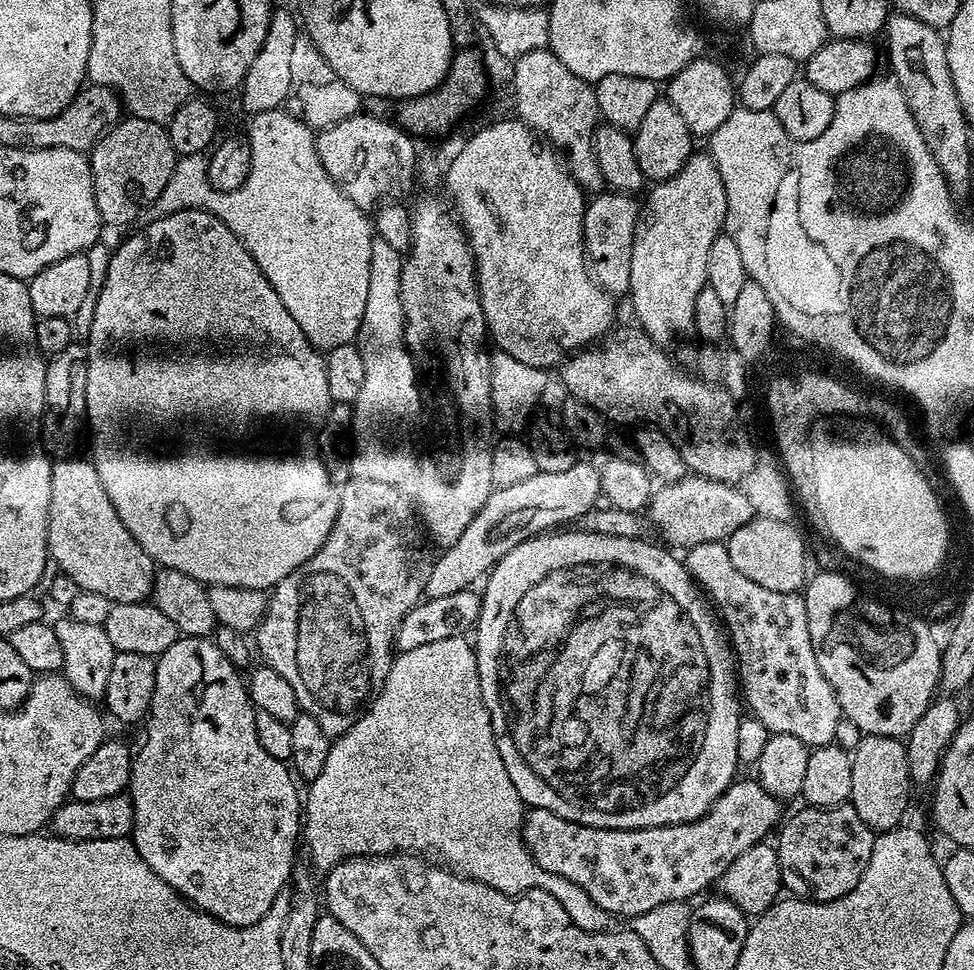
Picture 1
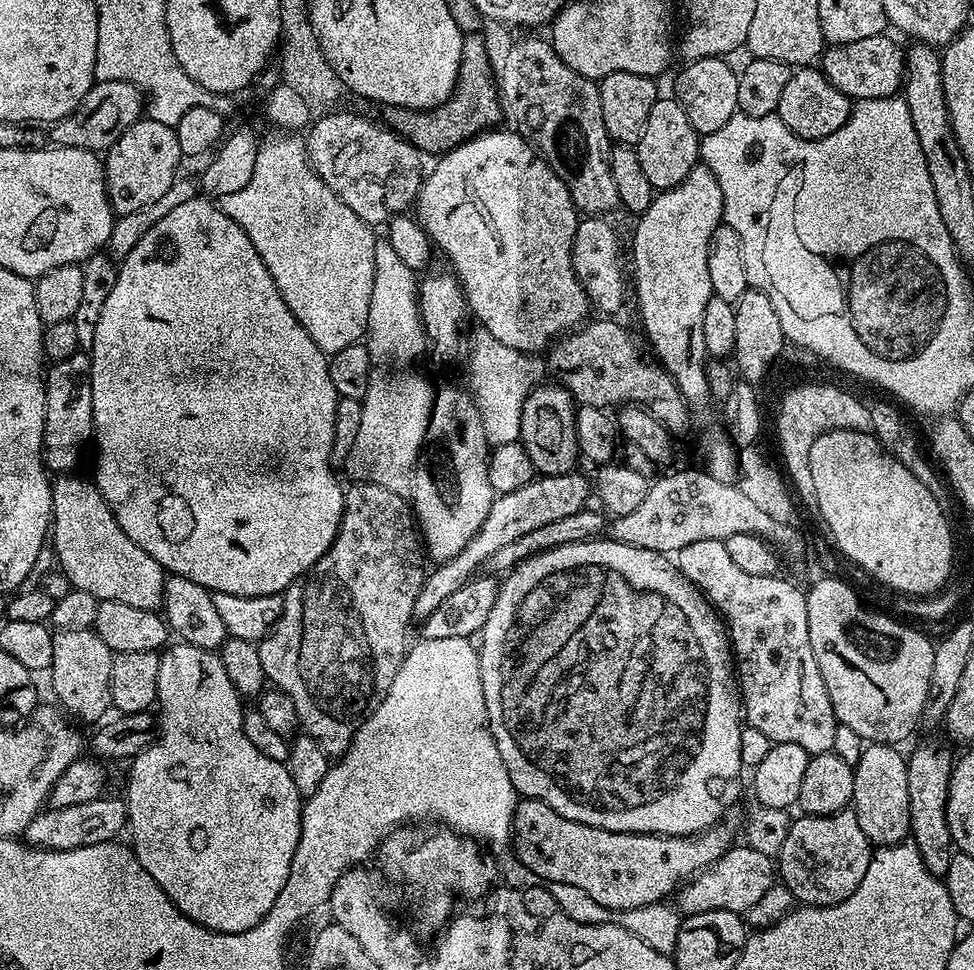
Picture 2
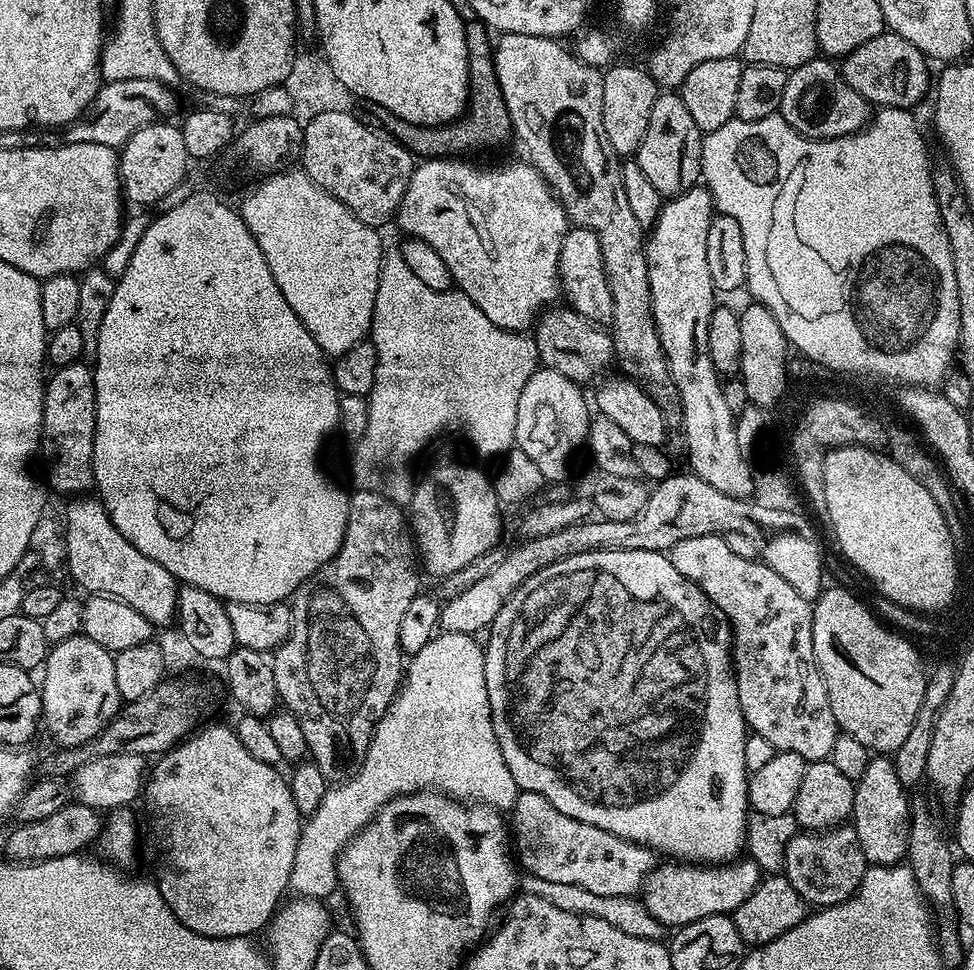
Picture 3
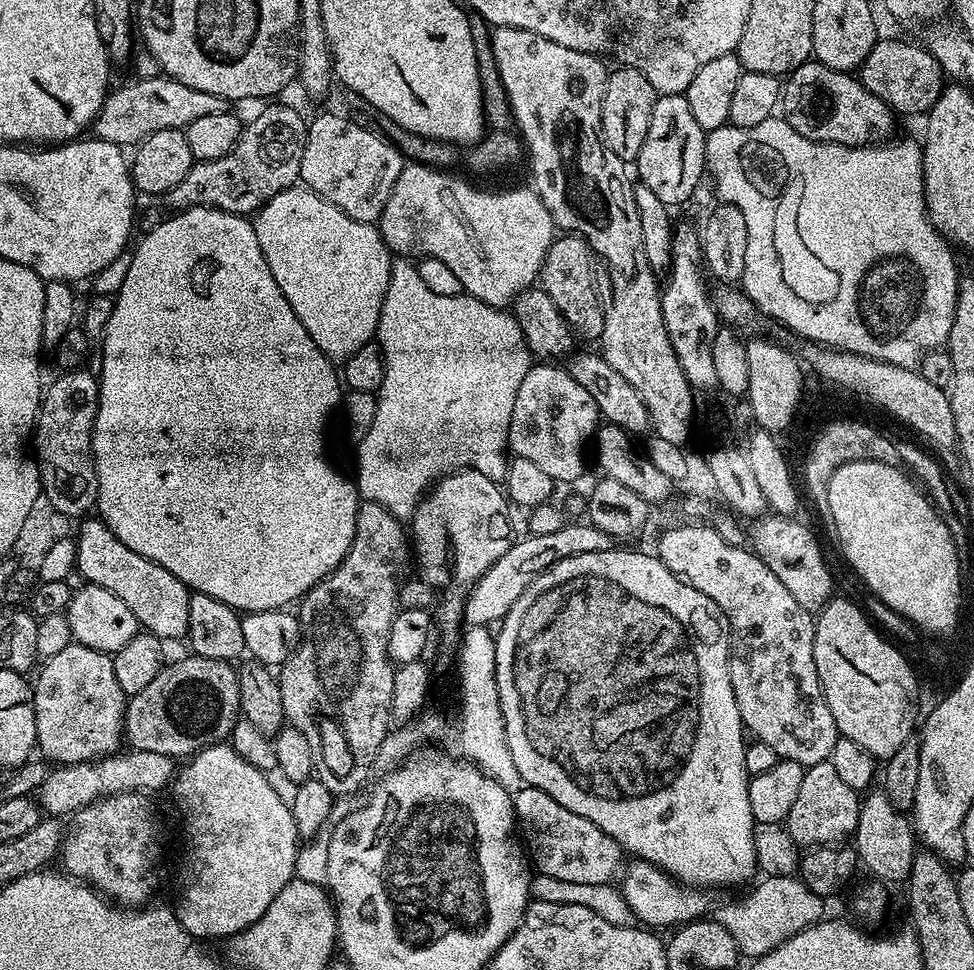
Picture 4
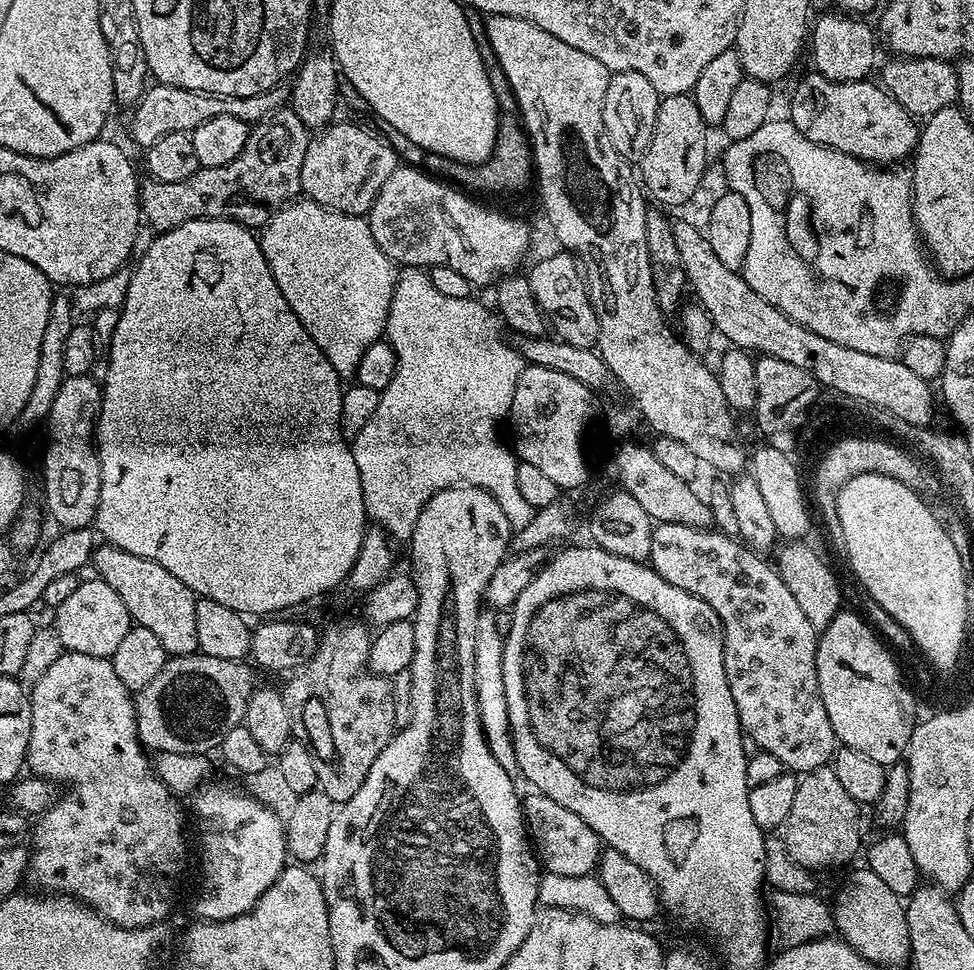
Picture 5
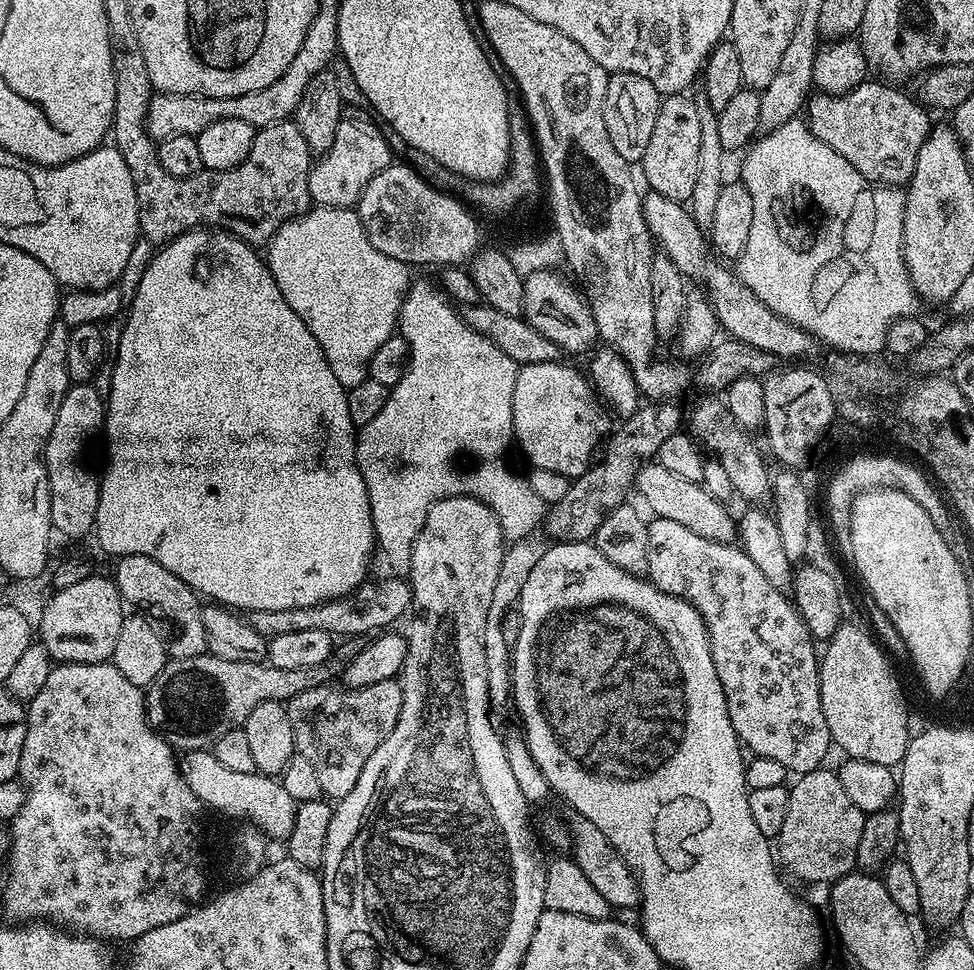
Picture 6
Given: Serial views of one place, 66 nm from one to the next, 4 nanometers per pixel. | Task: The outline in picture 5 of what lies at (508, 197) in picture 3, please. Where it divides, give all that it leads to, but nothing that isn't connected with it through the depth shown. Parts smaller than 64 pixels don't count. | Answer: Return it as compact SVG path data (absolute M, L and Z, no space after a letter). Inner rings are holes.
M398 166L382 190L378 190L378 198L370 206L367 214L370 234L374 234L374 242L378 242L378 250L392 259L397 266L423 268L431 270L438 266L450 266L450 270L458 270L462 278L466 278L473 286L491 285L497 278L512 274L527 257L529 221L519 220L516 216L507 216L504 212L495 212L492 208L483 208L475 204L459 187L433 178L429 173L416 166Z

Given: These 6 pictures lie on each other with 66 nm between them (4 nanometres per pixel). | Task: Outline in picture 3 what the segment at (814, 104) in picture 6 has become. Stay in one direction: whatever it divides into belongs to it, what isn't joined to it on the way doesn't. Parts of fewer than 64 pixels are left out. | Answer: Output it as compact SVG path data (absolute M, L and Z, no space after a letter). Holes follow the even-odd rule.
M817 58L788 72L778 115L801 136L810 140L833 140L859 132L870 119L870 105L845 82L841 69L831 59Z

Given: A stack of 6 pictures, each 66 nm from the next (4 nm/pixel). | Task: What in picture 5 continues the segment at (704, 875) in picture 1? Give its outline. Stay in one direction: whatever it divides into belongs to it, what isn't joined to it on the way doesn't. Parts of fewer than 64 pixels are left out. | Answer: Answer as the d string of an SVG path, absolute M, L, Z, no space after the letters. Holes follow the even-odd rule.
M535 790L523 797L524 827L528 829L528 839L532 842L532 850L536 853L541 869L549 872L549 877L559 878L562 874L586 876L595 873L600 862L602 841L600 836L574 810L566 810L566 806L558 806L554 798Z

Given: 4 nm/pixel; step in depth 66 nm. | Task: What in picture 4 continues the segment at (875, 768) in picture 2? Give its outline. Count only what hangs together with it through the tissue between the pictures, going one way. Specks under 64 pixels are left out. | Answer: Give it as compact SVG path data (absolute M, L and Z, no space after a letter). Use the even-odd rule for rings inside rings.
M872 790L861 799L858 826L854 833L855 840L854 851L859 863L863 867L865 864L873 872L871 875L877 881L907 881L918 851L918 837L913 829L911 819L890 802L887 792Z

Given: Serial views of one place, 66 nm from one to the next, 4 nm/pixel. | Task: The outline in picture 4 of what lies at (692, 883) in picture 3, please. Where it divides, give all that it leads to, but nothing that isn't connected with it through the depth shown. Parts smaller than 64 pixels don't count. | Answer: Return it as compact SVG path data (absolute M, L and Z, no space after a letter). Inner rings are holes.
M639 858L631 859L623 865L623 880L622 891L626 906L630 906L633 917L641 925L647 926L649 929L661 930L660 928L668 928L667 930L672 930L677 926L690 924L694 920L709 915L709 893L705 889L693 888L687 884L682 884L650 862Z

